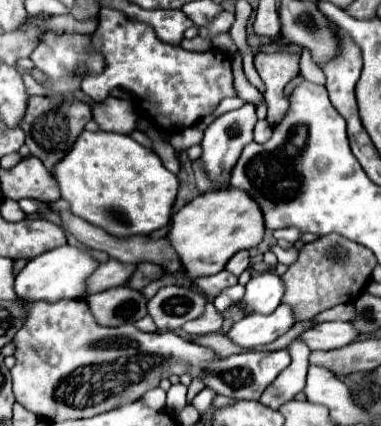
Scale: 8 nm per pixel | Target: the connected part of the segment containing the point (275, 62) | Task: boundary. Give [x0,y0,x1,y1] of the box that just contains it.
[254,53,300,128]

